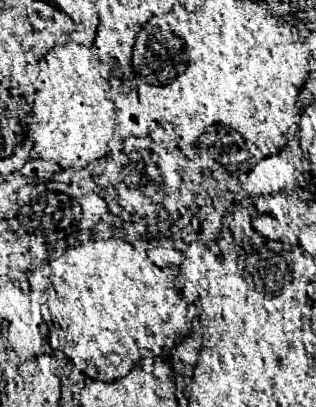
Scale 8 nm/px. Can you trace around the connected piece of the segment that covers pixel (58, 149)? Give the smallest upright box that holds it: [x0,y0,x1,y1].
[31,43,115,171]

